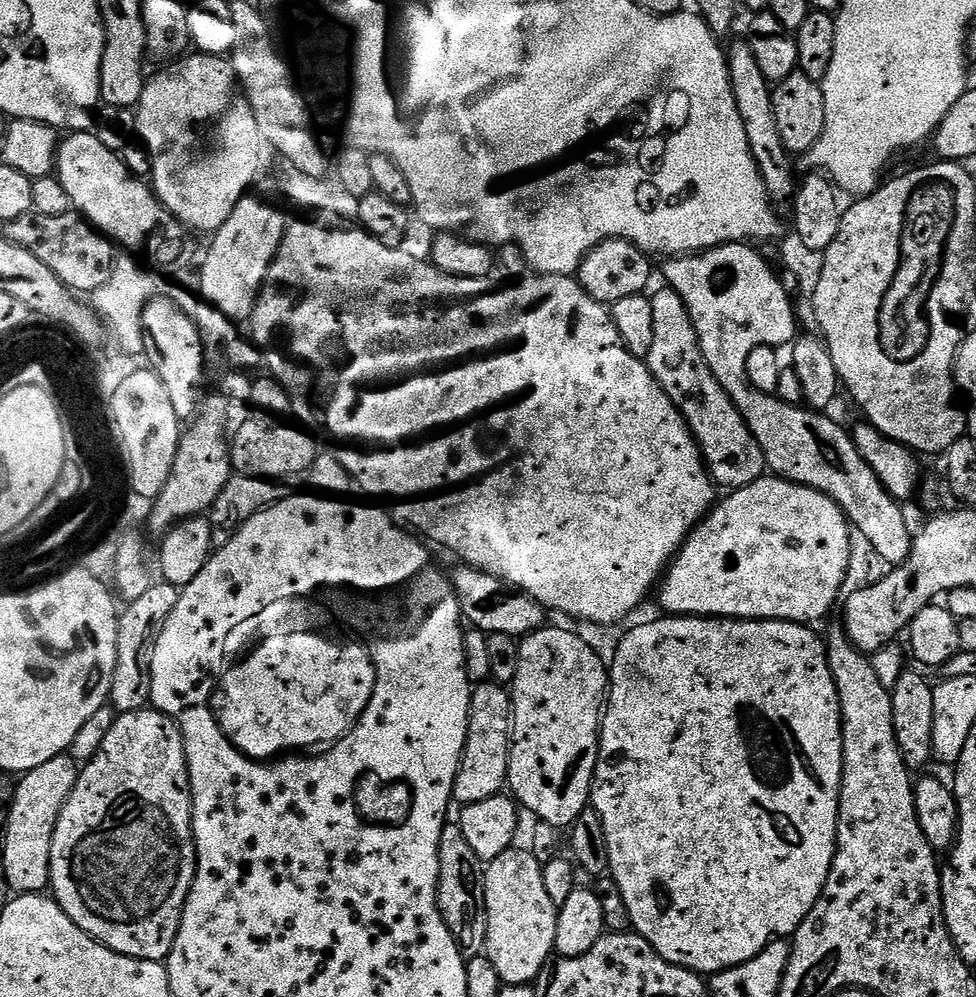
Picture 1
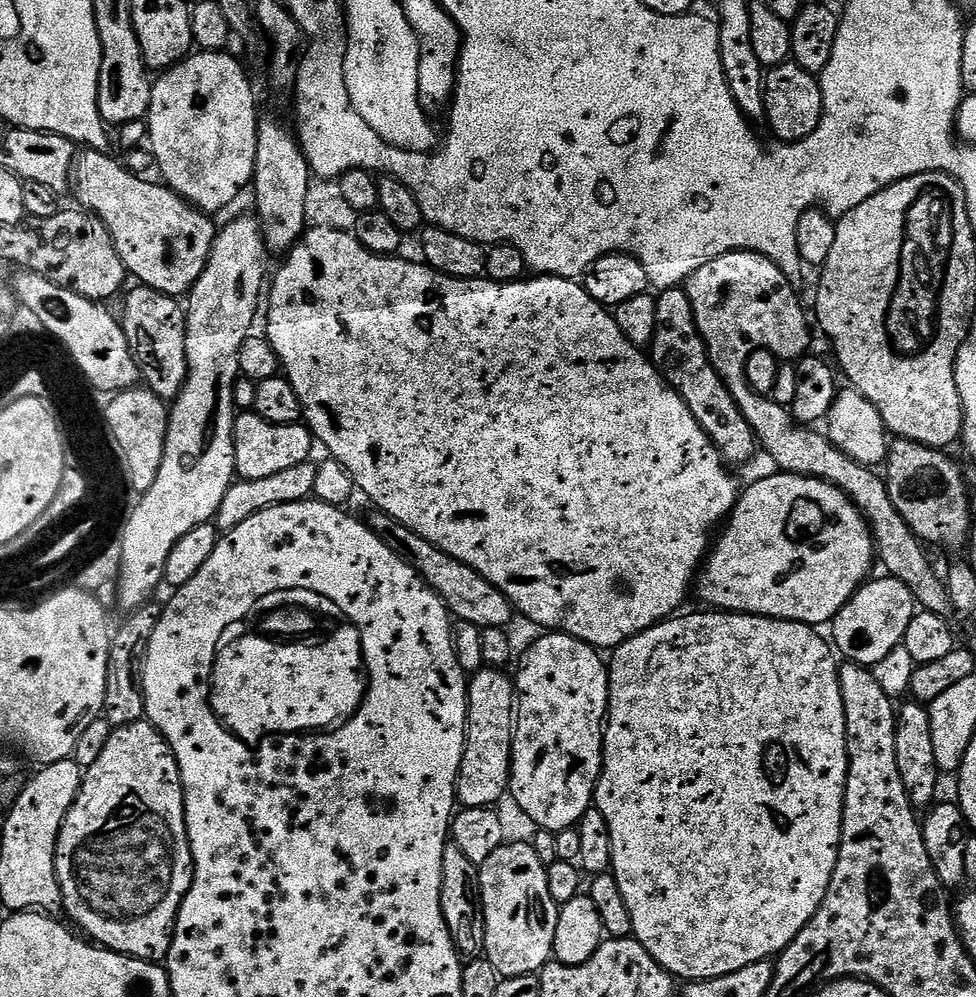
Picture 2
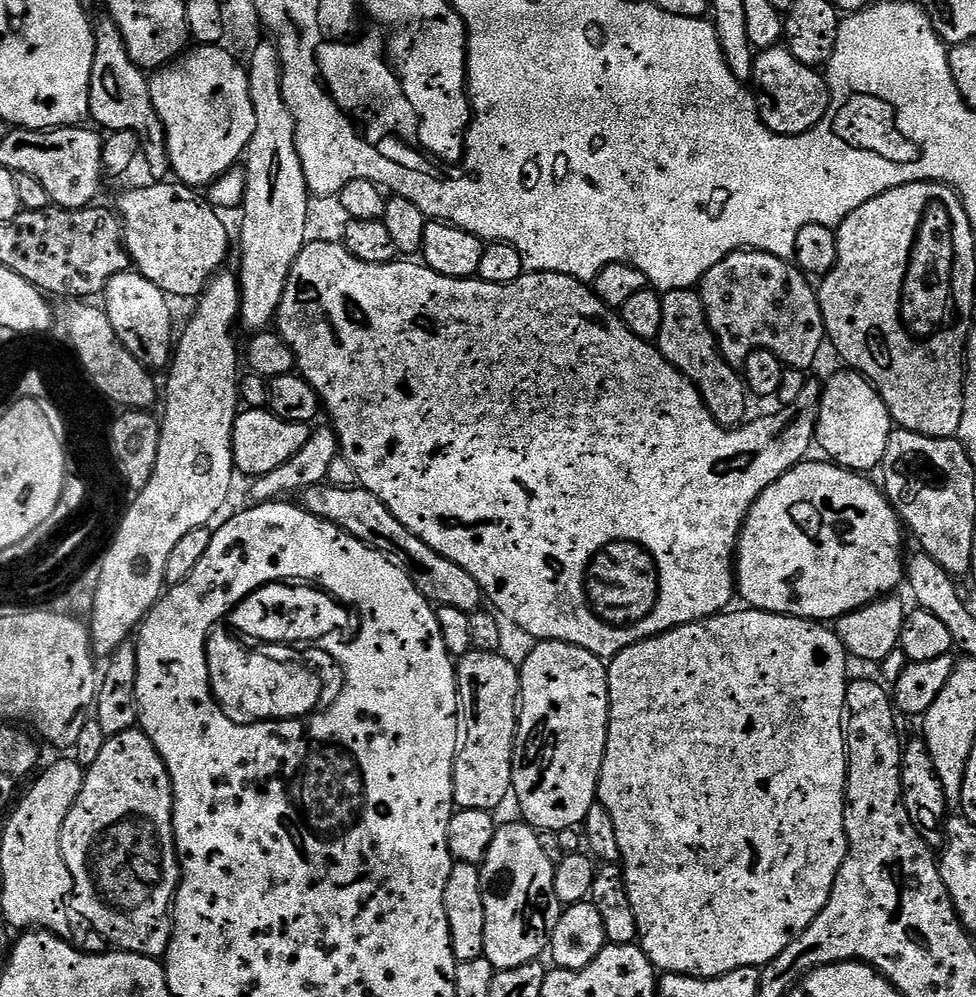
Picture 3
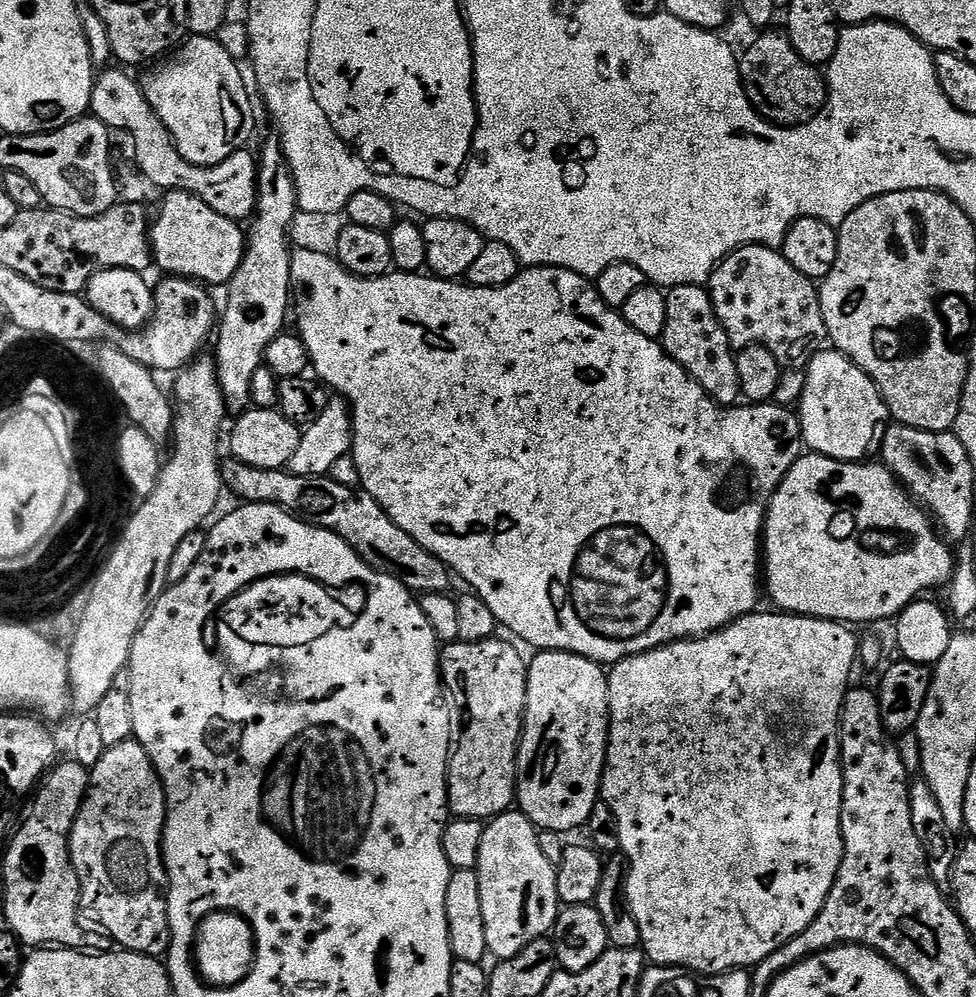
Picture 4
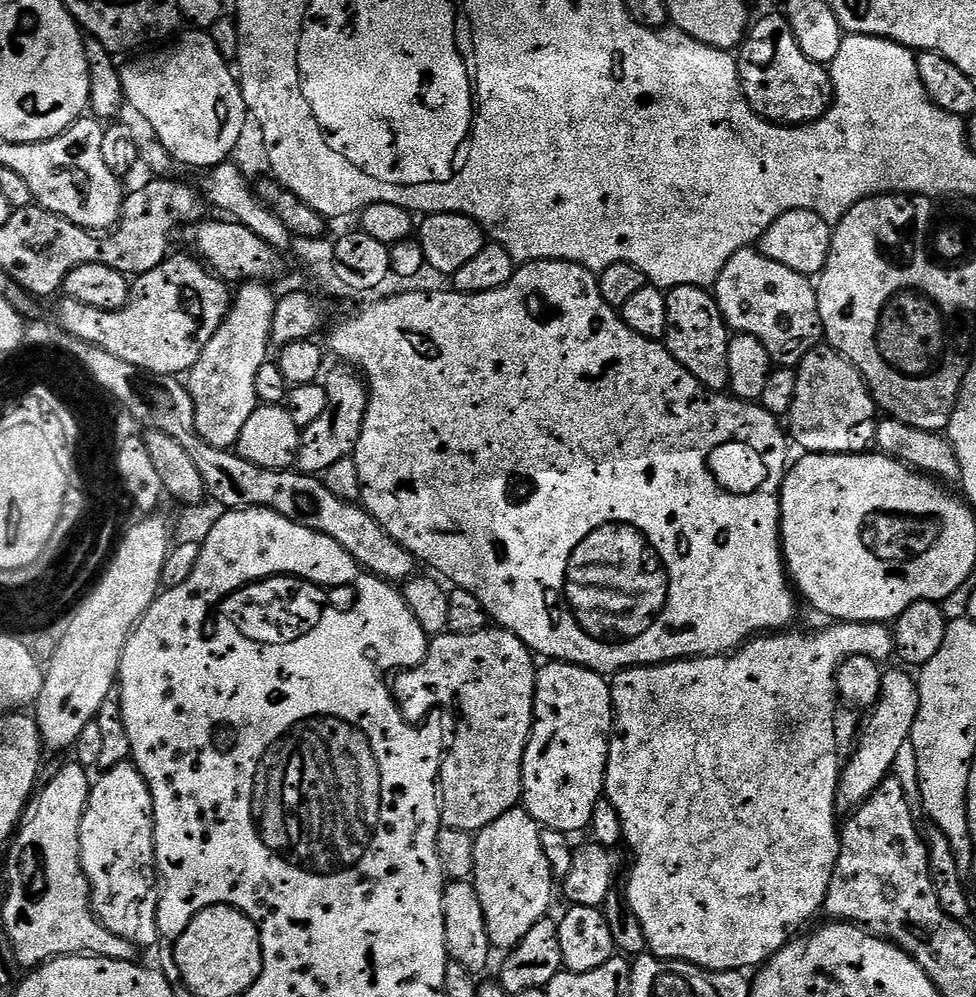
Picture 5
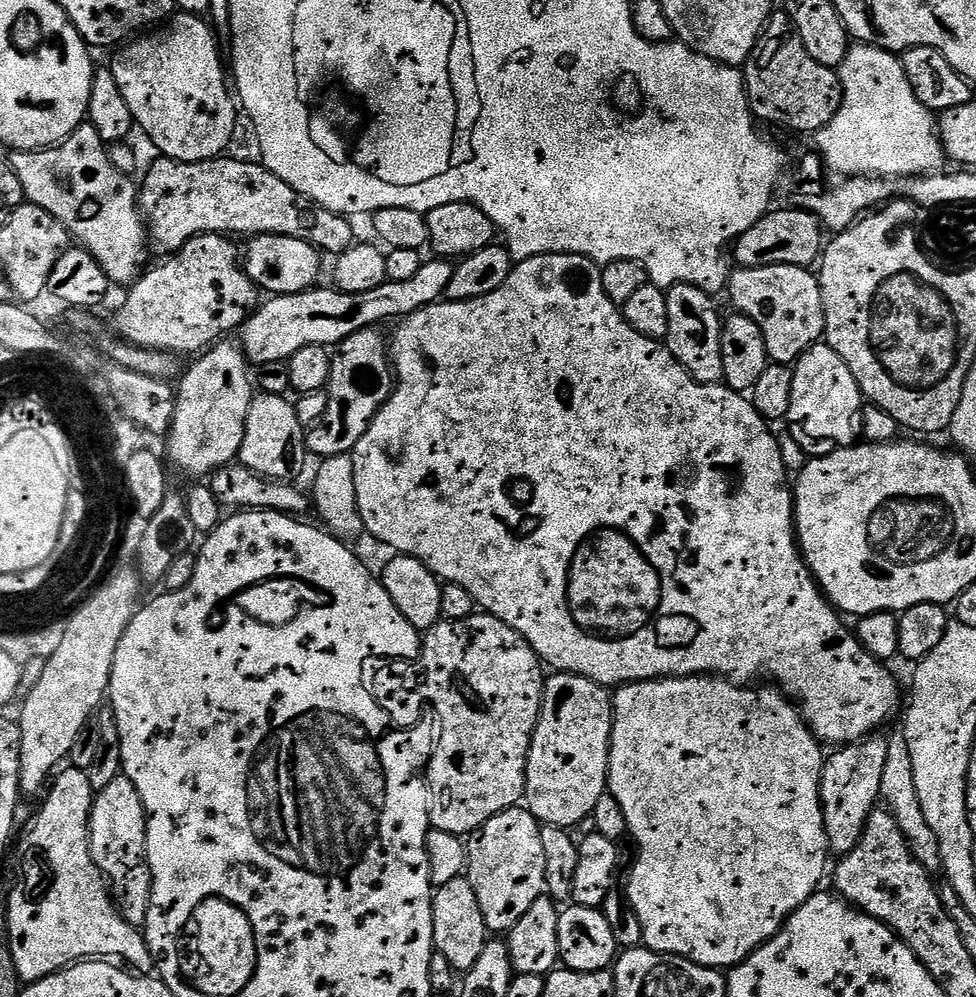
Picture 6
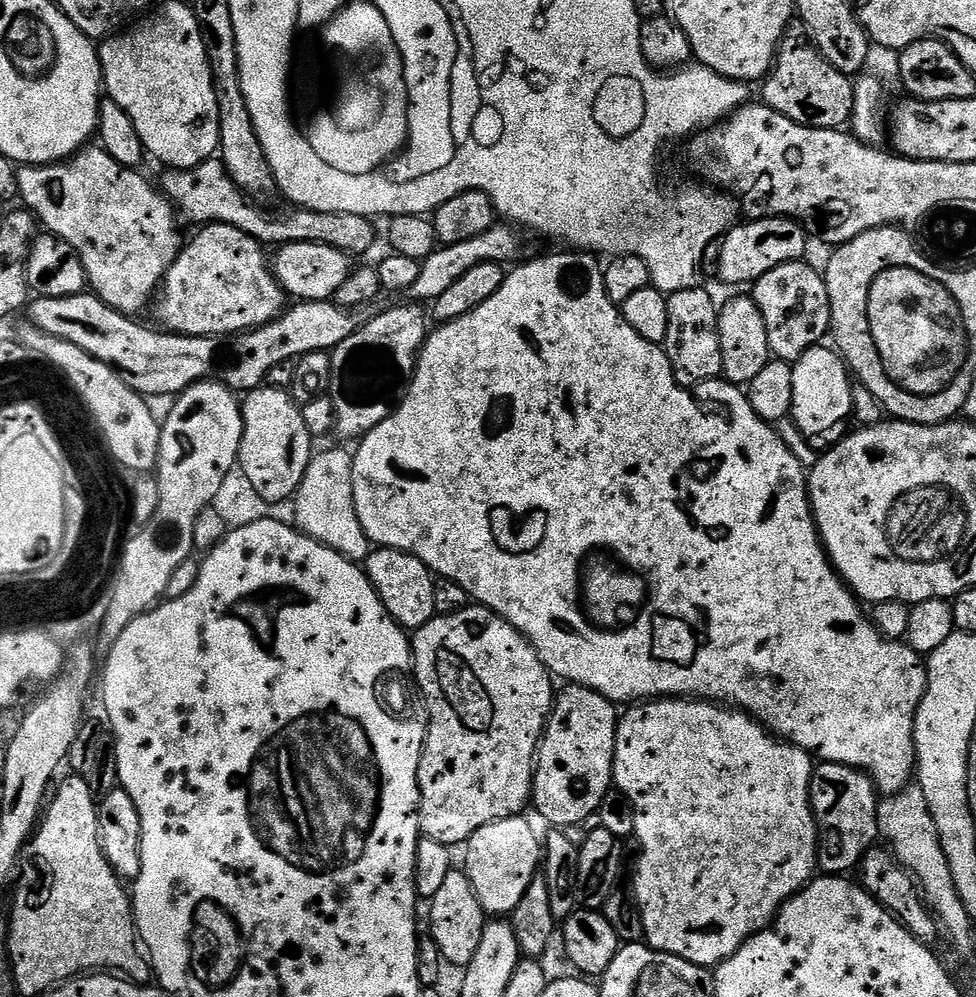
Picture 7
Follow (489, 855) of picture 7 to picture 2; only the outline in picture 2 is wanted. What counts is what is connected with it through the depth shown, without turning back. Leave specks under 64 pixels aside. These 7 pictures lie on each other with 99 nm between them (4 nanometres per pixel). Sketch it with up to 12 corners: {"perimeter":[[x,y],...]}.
{"perimeter":[[531,843],[479,865],[484,956],[501,977],[553,959],[561,905]]}

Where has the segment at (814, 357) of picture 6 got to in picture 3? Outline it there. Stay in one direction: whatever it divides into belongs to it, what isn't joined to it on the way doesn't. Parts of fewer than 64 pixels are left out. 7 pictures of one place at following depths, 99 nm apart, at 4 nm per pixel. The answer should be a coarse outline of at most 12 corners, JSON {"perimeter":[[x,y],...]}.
{"perimeter":[[851,370],[823,381],[815,443],[831,463],[872,474],[892,415]]}

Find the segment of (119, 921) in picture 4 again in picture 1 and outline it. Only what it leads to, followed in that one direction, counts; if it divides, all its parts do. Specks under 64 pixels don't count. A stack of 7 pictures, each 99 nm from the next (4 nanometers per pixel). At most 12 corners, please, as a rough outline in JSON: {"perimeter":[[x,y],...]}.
{"perimeter":[[117,715],[54,830],[51,895],[167,961],[196,877],[180,727]]}

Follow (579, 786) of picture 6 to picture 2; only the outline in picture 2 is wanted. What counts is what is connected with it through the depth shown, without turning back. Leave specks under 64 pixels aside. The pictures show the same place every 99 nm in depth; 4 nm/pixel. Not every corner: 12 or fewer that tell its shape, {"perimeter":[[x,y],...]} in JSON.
{"perimeter":[[555,630],[520,660],[510,796],[575,829],[604,767],[608,665]]}

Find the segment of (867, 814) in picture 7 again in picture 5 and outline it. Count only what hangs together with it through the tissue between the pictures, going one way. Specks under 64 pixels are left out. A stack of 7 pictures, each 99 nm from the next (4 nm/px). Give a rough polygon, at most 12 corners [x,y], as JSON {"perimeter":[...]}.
{"perimeter":[[879,677],[860,745],[843,765],[836,807],[851,813],[889,779],[910,744],[920,686]]}

